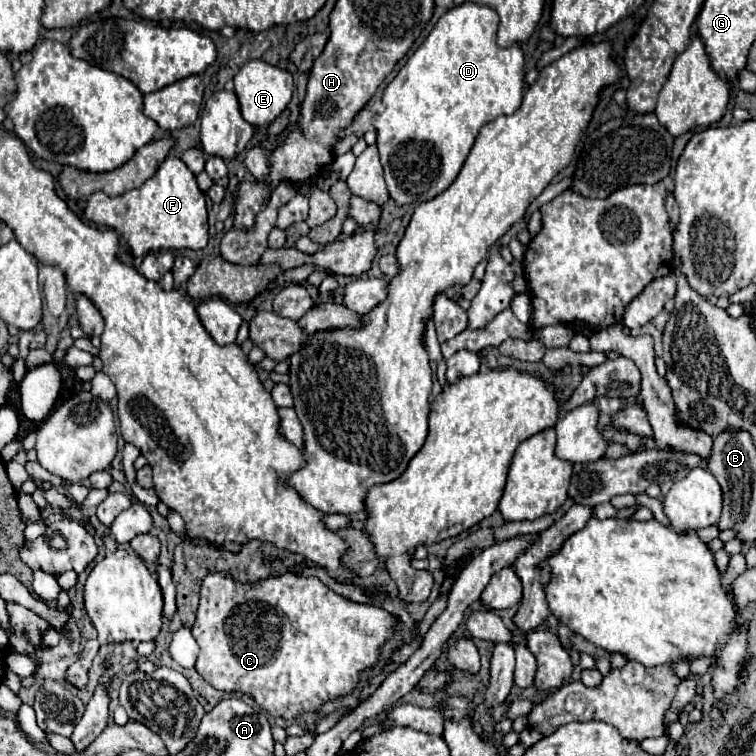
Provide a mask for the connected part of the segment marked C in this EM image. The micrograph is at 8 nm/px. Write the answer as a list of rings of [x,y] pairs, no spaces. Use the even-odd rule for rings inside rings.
[[[212,573],[202,583],[200,607],[198,607],[196,623],[192,625],[192,635],[194,635],[196,643],[200,645],[200,655],[196,659],[196,667],[198,667],[198,673],[214,689],[220,689],[220,691],[226,691],[226,693],[240,691],[240,693],[252,697],[270,715],[282,717],[282,719],[296,719],[302,713],[318,711],[320,705],[324,705],[326,701],[334,701],[334,699],[340,699],[344,695],[350,695],[354,691],[354,687],[358,685],[358,677],[362,675],[362,671],[372,669],[378,663],[378,655],[380,655],[382,645],[394,635],[394,625],[396,625],[396,617],[392,613],[388,613],[386,609],[376,607],[376,605],[354,603],[346,597],[340,597],[338,593],[328,589],[318,577],[302,577],[302,575],[294,575],[294,573],[284,573],[280,577],[264,579],[264,581],[258,581],[258,583],[238,583],[228,573]]]

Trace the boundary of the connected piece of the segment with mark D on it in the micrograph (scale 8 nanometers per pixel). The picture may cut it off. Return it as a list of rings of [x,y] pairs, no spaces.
[[[466,1],[466,3],[458,5],[458,7],[452,7],[450,11],[446,11],[438,19],[436,27],[430,31],[426,41],[414,51],[414,55],[398,71],[394,81],[388,83],[388,87],[384,89],[382,103],[384,103],[386,109],[374,121],[376,133],[378,133],[376,147],[380,151],[380,161],[382,161],[382,167],[384,167],[384,179],[386,179],[386,185],[388,185],[388,195],[390,195],[390,199],[394,199],[396,205],[412,205],[412,203],[430,201],[436,195],[440,195],[444,189],[448,189],[452,185],[452,181],[456,179],[456,175],[460,173],[460,169],[462,169],[462,165],[464,165],[464,161],[468,157],[468,151],[474,145],[474,139],[476,139],[480,127],[484,123],[488,123],[488,121],[494,121],[498,115],[514,113],[522,105],[522,95],[524,95],[524,55],[522,55],[522,49],[518,45],[512,45],[508,49],[500,49],[496,45],[496,31],[498,31],[498,13],[494,9],[482,7],[482,5],[476,5],[476,3],[470,3],[470,1]]]

